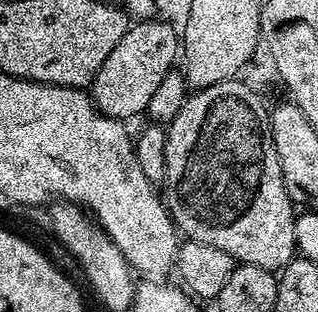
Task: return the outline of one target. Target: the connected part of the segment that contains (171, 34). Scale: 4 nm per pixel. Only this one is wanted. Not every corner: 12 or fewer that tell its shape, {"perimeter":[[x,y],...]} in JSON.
{"perimeter":[[133,23],[96,72],[102,114],[131,120],[180,52],[177,29]]}

